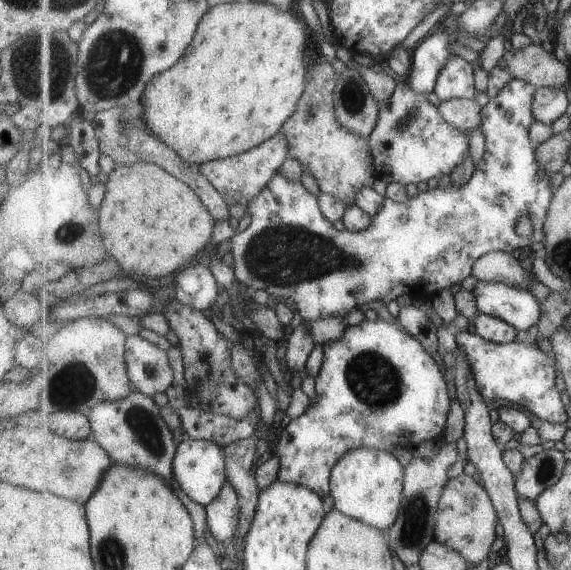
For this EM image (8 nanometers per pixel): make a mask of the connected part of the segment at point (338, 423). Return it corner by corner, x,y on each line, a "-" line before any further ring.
381,318
377,322
364,320
360,325
349,325
345,336
341,340
328,342
323,345
325,350
324,362
316,379
318,396
315,400
311,401
311,405
303,415
292,420
286,426
286,429
282,432
280,437
280,442
277,445
277,454
279,454
282,460
280,472
281,481
285,481
286,483
295,482
306,486
320,493
326,502
332,505
334,500
332,472
348,452
357,451
362,448
370,448
391,453
398,446
412,450
416,445
425,442
425,440
441,441
445,428
447,428
447,418
449,418
449,414
452,413
451,405
453,402
451,401
451,394
449,394
449,384
447,384
447,380
445,380
445,374
441,372
442,366
433,358
428,349
425,348
425,345
417,337
414,337
408,331
403,332
401,329
403,329
403,326
399,320
393,324

